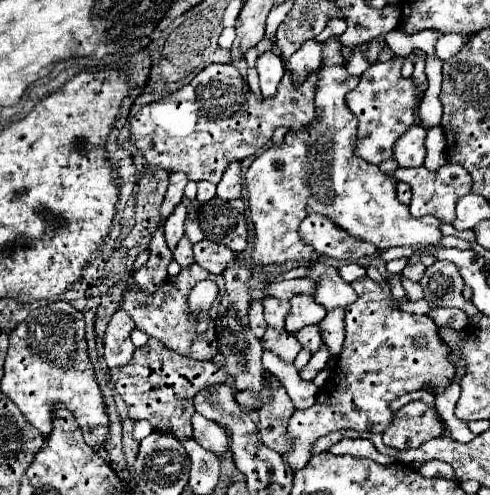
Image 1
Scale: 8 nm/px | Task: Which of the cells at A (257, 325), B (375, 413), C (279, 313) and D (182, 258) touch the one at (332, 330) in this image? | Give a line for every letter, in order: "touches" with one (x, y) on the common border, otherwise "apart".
A: apart
B: touches (344, 333)
C: apart
D: apart

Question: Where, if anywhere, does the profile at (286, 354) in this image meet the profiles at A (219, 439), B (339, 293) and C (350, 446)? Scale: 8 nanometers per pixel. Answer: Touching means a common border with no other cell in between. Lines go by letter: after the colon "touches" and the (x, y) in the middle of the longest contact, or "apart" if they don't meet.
A: apart
B: apart
C: apart

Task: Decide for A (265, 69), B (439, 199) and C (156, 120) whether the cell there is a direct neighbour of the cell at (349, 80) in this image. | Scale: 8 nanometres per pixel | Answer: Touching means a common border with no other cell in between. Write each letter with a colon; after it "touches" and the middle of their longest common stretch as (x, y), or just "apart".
A: apart
B: touches (423, 215)
C: touches (315, 106)

